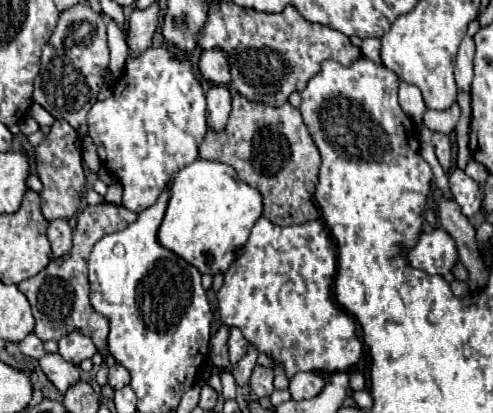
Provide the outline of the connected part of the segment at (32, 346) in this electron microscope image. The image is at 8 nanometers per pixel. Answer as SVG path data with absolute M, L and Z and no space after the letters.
M32 332L32 334L28 334L20 344L20 352L24 354L24 356L30 356L30 358L42 358L46 352L44 352L44 348L42 348L42 340Z

